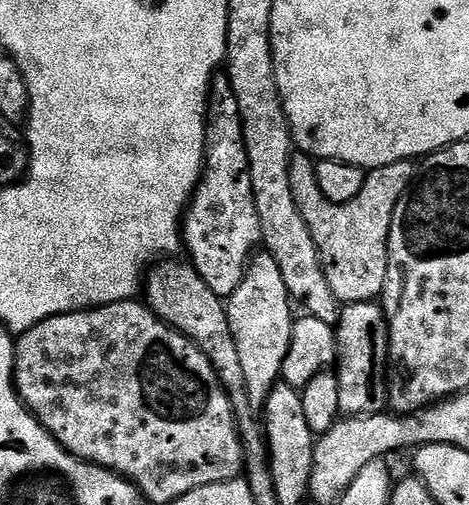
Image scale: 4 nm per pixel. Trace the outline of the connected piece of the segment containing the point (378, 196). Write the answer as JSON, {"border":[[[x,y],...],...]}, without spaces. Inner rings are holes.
{"border":[[[295,153],[290,158],[288,177],[296,209],[300,209],[300,217],[304,217],[304,225],[308,225],[312,241],[316,241],[324,277],[328,277],[328,285],[332,285],[332,293],[336,293],[339,304],[377,300],[388,277],[388,241],[392,217],[396,213],[396,205],[400,205],[404,193],[416,178],[415,164],[405,159],[387,167],[377,167],[367,174],[364,189],[360,189],[358,196],[347,203],[333,203],[324,197],[324,193],[320,193],[314,164],[311,156]]]}

